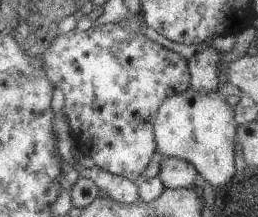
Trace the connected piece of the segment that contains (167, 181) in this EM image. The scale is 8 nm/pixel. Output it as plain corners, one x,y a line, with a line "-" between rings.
163,157
163,161
159,163
159,173
156,175
164,188
177,189
194,189
195,176
193,165
173,157

